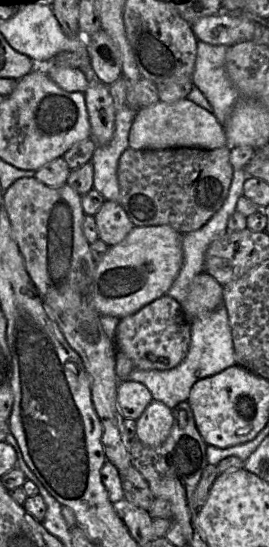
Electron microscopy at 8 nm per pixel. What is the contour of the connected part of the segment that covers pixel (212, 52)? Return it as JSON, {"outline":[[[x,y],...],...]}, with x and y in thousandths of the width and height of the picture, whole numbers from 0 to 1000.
{"outline":[[[732,79],[732,102],[714,137],[717,157],[758,172],[792,196],[792,207],[836,227],[892,176],[836,126],[836,101],[851,84]]]}

